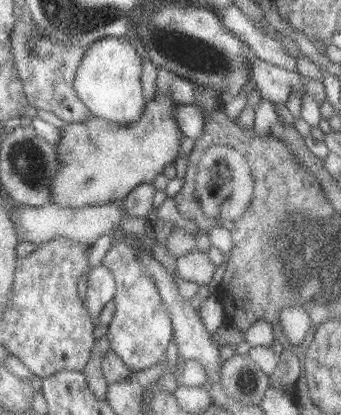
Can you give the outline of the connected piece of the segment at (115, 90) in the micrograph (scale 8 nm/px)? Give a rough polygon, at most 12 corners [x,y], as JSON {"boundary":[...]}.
{"boundary":[[125,37],[85,49],[72,90],[118,126],[145,105],[143,60]]}

